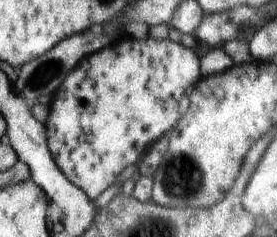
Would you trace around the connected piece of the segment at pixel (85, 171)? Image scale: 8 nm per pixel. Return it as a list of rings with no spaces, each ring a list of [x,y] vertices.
[[[169,38],[167,41],[127,39],[89,54],[65,75],[63,83],[48,100],[49,111],[44,124],[53,161],[75,187],[95,201],[107,187],[117,182],[125,167],[137,164],[154,142],[175,127],[181,95],[185,95],[202,76],[200,59],[194,50]]]

